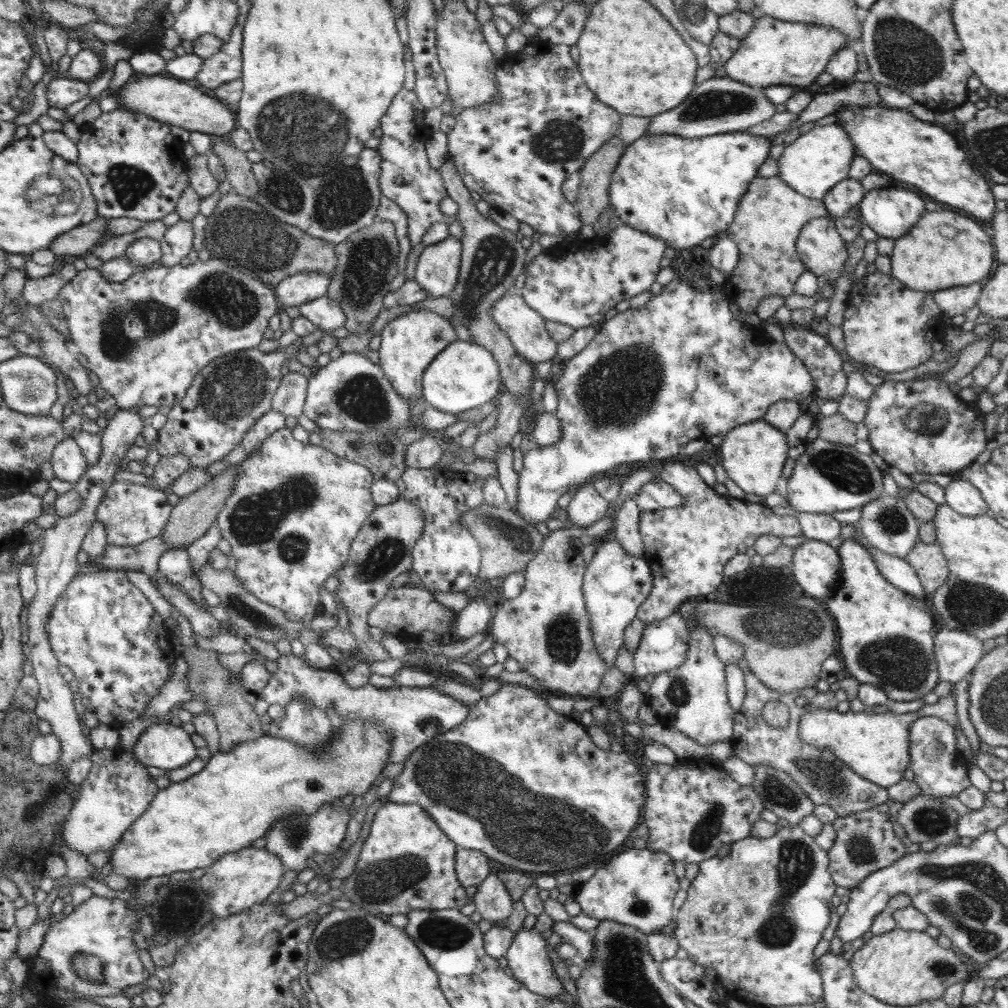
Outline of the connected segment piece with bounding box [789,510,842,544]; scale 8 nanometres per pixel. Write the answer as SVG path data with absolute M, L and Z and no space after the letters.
M790 510L798 519L802 535L812 540L820 540L829 543L840 537L840 522L829 514L799 513Z

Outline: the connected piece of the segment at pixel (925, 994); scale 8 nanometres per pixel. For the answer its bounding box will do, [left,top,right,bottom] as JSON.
[850,928,971,1005]

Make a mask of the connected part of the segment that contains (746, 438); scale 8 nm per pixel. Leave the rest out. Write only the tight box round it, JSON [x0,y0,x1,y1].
[720,419,789,496]

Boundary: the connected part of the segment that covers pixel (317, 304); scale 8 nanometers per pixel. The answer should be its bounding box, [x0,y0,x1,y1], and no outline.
[297,294,346,332]

